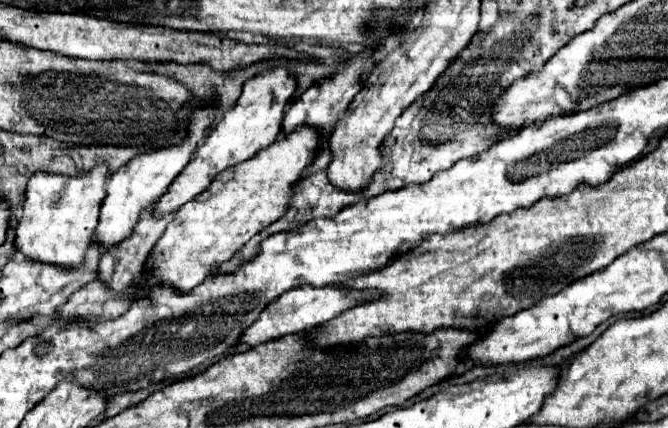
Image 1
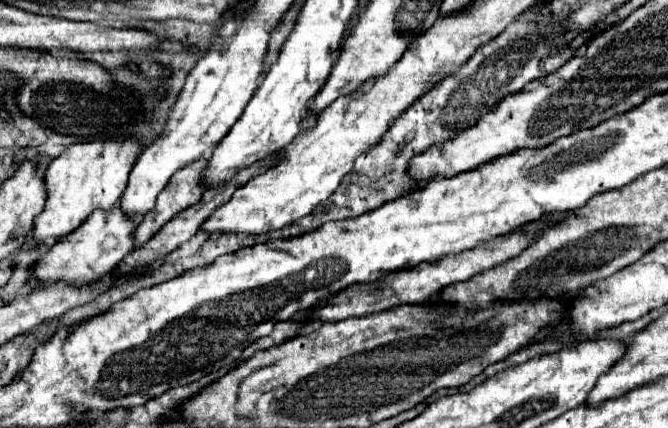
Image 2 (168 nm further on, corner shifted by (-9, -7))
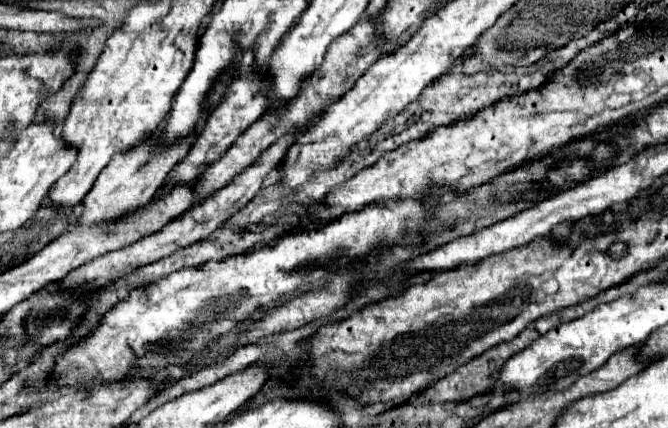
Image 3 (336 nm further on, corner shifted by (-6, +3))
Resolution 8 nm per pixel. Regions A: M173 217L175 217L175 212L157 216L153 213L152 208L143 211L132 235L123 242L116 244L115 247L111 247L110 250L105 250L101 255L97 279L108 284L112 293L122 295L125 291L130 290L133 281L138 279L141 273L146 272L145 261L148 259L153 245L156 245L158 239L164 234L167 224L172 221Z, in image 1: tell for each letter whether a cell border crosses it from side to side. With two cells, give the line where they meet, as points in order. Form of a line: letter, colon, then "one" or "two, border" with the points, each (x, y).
A: one

